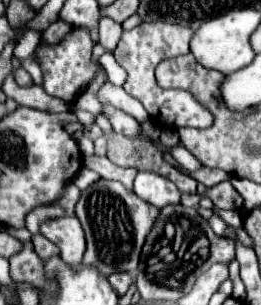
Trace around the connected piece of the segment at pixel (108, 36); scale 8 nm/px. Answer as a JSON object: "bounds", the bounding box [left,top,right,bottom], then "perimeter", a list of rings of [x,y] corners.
{"bounds":[98,17,122,51],"perimeter":[[[102,17],[102,22],[99,22],[98,44],[104,45],[108,51],[114,51],[120,35],[122,35],[120,23],[116,23],[116,21],[110,19],[110,17]]]}

